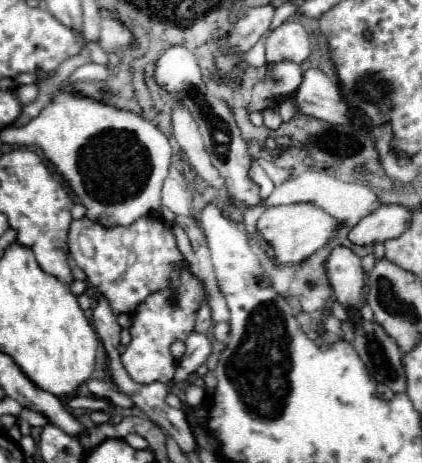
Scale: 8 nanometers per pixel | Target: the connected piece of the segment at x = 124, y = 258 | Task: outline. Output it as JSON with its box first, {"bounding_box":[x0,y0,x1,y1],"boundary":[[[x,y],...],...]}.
{"bounding_box":[69,216,183,314],"boundary":[[[145,216],[127,228],[103,228],[91,220],[73,220],[69,228],[69,252],[75,264],[87,274],[93,288],[99,288],[111,300],[115,314],[133,312],[147,294],[175,286],[179,280],[177,266],[183,262],[175,236],[159,216]]]}

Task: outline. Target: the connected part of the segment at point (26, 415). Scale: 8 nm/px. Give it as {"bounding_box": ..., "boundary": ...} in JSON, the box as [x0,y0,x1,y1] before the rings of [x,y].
{"bounding_box":[20,408,48,427],"boundary":[[[24,408],[20,416],[33,427],[44,427],[48,423],[46,417],[29,408]]]}

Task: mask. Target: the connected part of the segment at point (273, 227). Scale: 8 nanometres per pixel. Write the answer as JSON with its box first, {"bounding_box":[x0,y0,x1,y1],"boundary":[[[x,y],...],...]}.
{"bounding_box":[257,204,339,264],"boundary":[[[287,204],[287,206],[265,208],[261,218],[257,220],[257,232],[271,248],[275,264],[303,262],[313,252],[321,250],[329,242],[333,230],[337,228],[339,228],[337,220],[313,204]]]}

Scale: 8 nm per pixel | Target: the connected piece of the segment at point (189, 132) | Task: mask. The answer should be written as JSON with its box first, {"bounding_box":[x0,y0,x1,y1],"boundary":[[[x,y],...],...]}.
{"bounding_box":[173,106,225,192],"boundary":[[[183,106],[173,108],[173,136],[175,136],[177,144],[181,146],[181,150],[185,152],[195,174],[211,188],[225,192],[225,180],[221,178],[217,168],[211,164],[211,158],[203,144],[201,132],[199,132],[195,120],[191,120],[191,114]]]}

